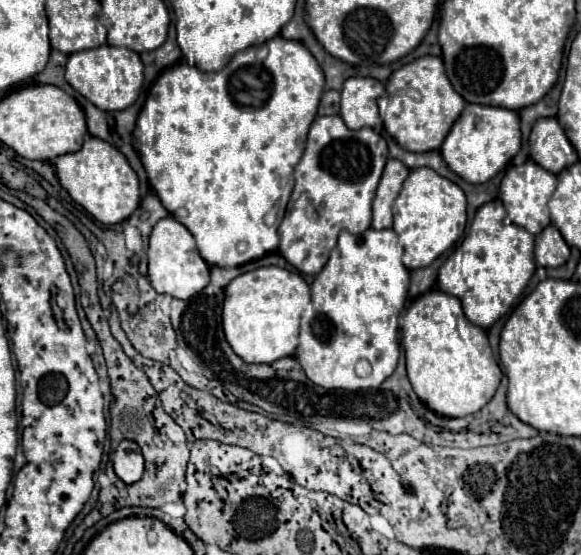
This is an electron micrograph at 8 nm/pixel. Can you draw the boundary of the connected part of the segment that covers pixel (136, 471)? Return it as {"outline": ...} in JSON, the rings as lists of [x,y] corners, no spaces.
{"outline":[[[121,441],[113,453],[113,467],[121,481],[135,483],[143,475],[143,455],[135,441]]]}

